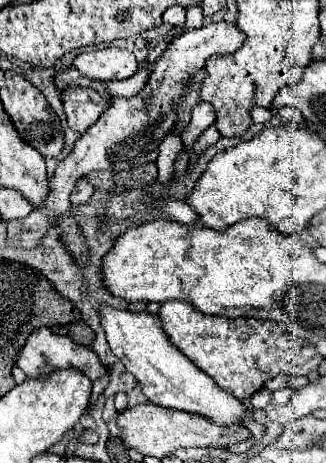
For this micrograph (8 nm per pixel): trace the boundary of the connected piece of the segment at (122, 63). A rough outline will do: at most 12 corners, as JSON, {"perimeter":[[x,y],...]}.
{"perimeter":[[128,49],[76,55],[80,75],[94,81],[128,79],[138,61]]}

